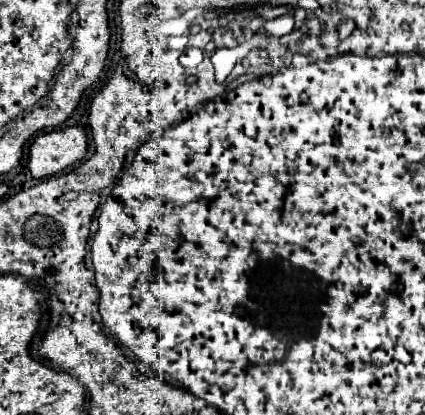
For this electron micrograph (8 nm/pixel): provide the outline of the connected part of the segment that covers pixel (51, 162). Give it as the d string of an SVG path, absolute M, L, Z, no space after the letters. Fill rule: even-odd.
M80 126L38 134L30 144L28 170L38 180L54 176L66 170L70 164L82 160L86 150L86 134Z

